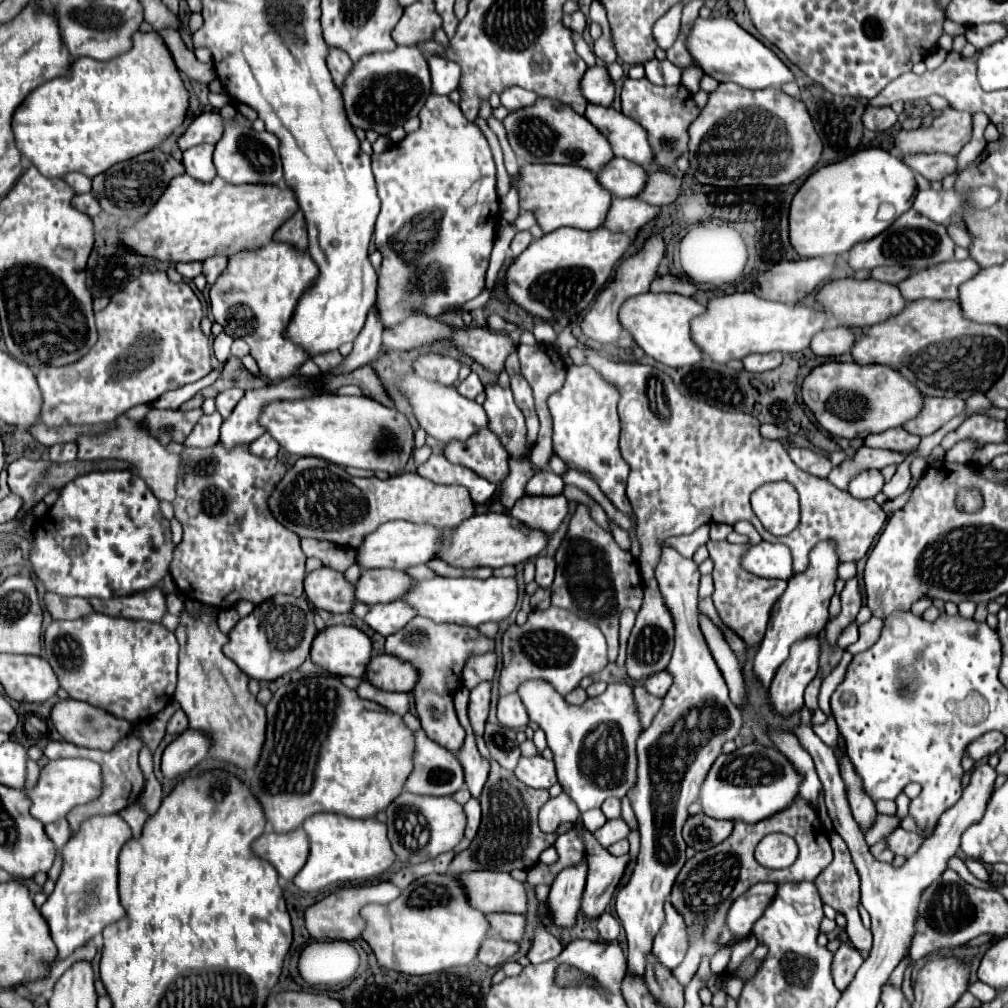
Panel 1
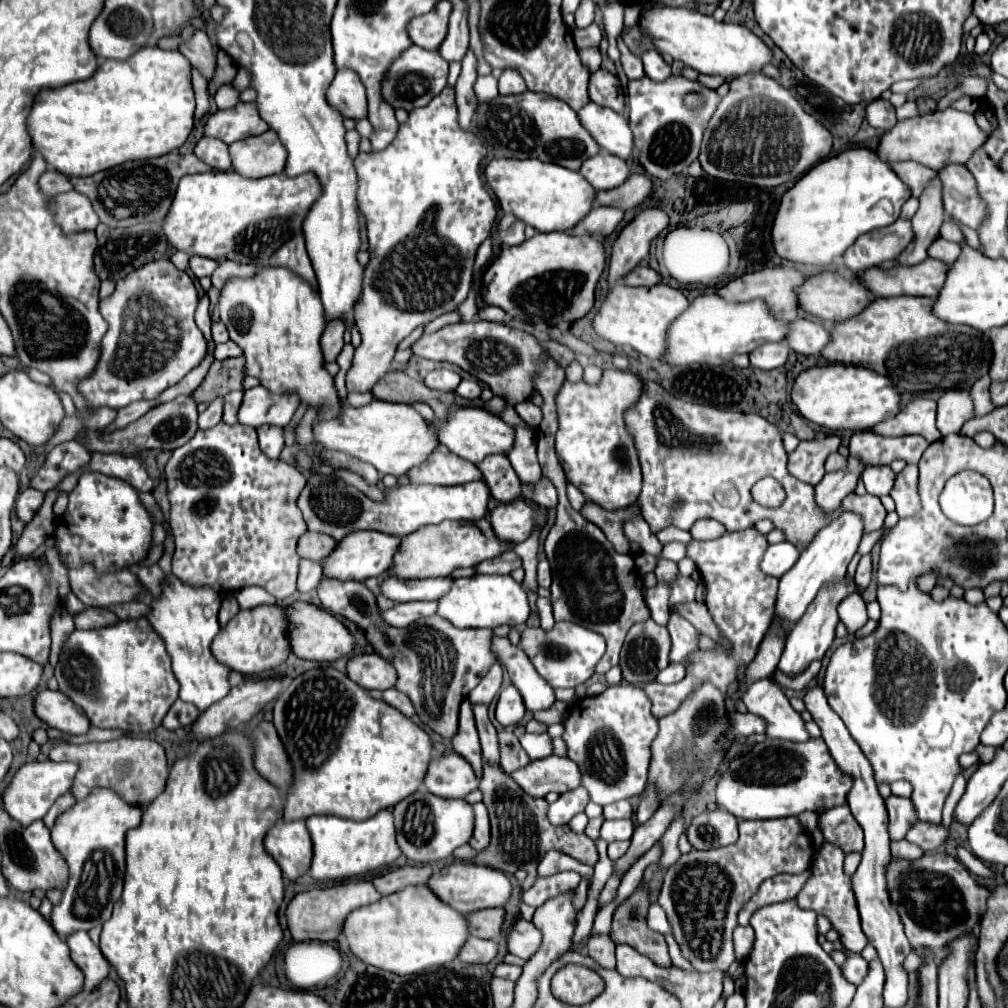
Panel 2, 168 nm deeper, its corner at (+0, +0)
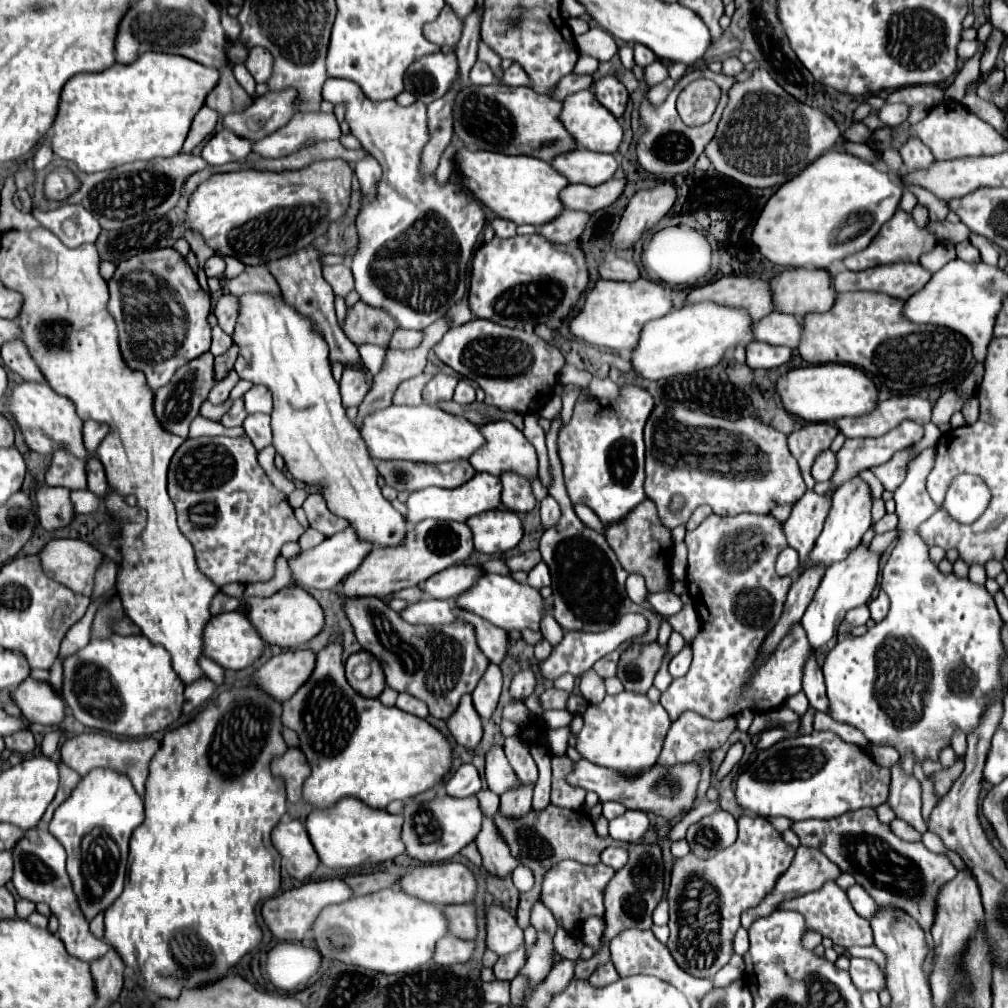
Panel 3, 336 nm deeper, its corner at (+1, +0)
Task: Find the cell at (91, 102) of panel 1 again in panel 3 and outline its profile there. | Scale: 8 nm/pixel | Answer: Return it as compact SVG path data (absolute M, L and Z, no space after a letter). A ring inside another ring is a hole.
M159 52L141 54L133 64L113 64L97 74L75 74L61 94L51 148L57 156L75 162L83 172L103 172L135 160L171 158L181 152L191 122L203 108L205 98L215 88L217 80L217 68L207 68L195 60Z

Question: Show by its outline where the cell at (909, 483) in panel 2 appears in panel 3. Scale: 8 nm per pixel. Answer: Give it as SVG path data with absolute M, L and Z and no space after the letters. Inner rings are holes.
M927 448L923 450L911 464L909 464L909 470L907 470L907 478L905 482L895 490L895 502L897 502L897 516L899 516L899 542L897 546L893 548L885 568L883 568L883 578L881 578L881 588L889 594L889 600L891 600L891 608L889 608L889 614L877 622L873 628L867 630L867 634L855 638L855 636L849 636L841 642L837 642L831 652L827 654L825 658L825 664L823 664L823 674L825 674L825 684L827 684L827 698L829 698L829 716L837 722L845 722L845 724L851 724L855 728L859 728L867 740L871 744L881 744L881 746L893 746L897 748L901 754L907 752L907 750L913 750L915 756L917 756L917 762L923 762L927 756L937 760L939 758L939 750L949 746L951 744L951 734L961 728L963 732L969 732L973 730L977 724L979 724L979 718L983 714L983 710L989 706L991 702L991 694L995 688L1001 686L1001 674L999 674L999 668L1001 668L1001 660L1003 660L1003 646L1001 646L1001 638L999 638L999 630L1001 630L1001 616L997 612L997 606L995 606L995 600L993 596L987 592L985 586L979 586L979 584L973 584L969 578L959 578L955 576L953 572L951 574L943 574L937 564L931 562L929 558L929 546L921 540L919 536L919 524L925 522L933 512L935 512L935 502L929 498L927 490L925 490L925 478L927 474L931 472L935 464L935 448Z

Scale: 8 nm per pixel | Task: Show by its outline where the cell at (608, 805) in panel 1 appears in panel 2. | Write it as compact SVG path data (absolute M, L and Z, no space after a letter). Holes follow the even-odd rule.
M620 800L604 806L604 818L632 818L632 804L628 800Z

